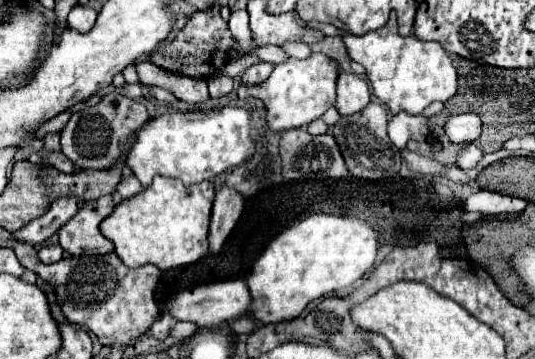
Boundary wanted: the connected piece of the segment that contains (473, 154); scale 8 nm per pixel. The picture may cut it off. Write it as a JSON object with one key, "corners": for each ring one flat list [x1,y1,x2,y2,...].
{"corners":[[469,143,469,145,465,145,461,151,459,151,459,157,457,157,457,167,459,169,471,169,471,167,475,167,477,165,477,161,483,157,483,153,473,145,473,143]]}

